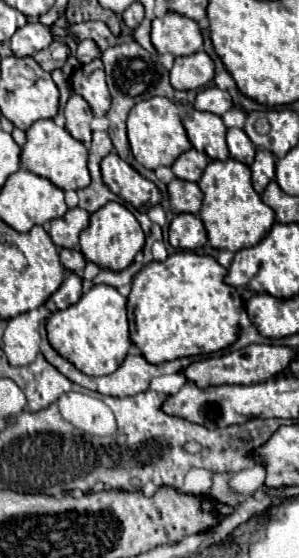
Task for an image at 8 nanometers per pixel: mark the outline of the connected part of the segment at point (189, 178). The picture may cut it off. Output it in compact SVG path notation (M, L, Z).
M194 148L184 152L174 164L172 164L172 172L176 174L176 178L186 180L186 182L198 182L204 168L206 168L208 160L204 154L196 152Z

